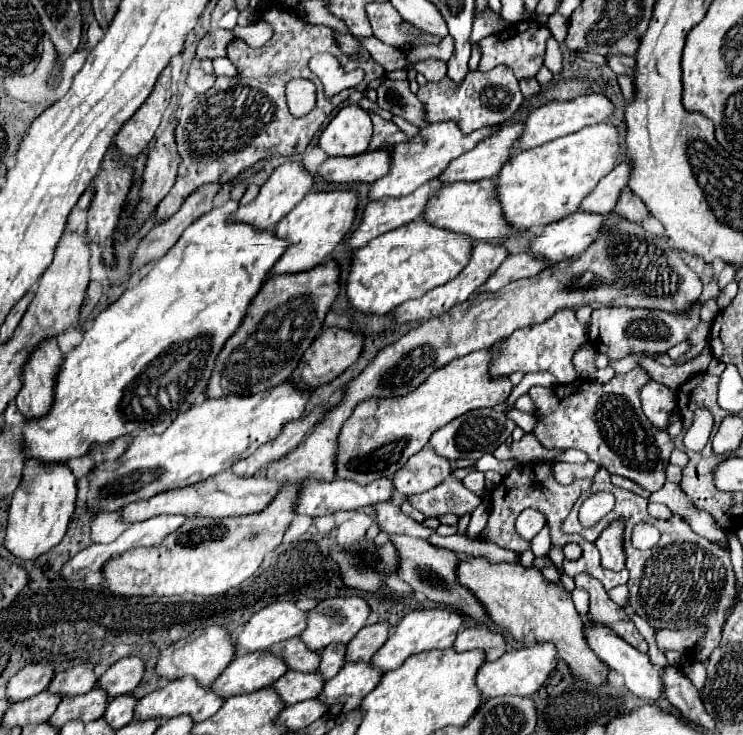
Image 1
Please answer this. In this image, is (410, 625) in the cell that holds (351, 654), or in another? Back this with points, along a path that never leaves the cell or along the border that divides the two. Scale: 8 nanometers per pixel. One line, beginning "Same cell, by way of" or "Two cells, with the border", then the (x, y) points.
Two cells, with the border (371, 662), (372, 657), (384, 646), (384, 643), (386, 643), (386, 641), (388, 640), (388, 637), (391, 635), (391, 632), (394, 630), (394, 627)

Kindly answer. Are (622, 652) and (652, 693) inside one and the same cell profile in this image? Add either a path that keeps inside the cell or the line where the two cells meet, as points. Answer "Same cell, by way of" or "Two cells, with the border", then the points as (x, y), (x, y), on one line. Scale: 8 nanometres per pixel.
Same cell, by way of (629, 666)

